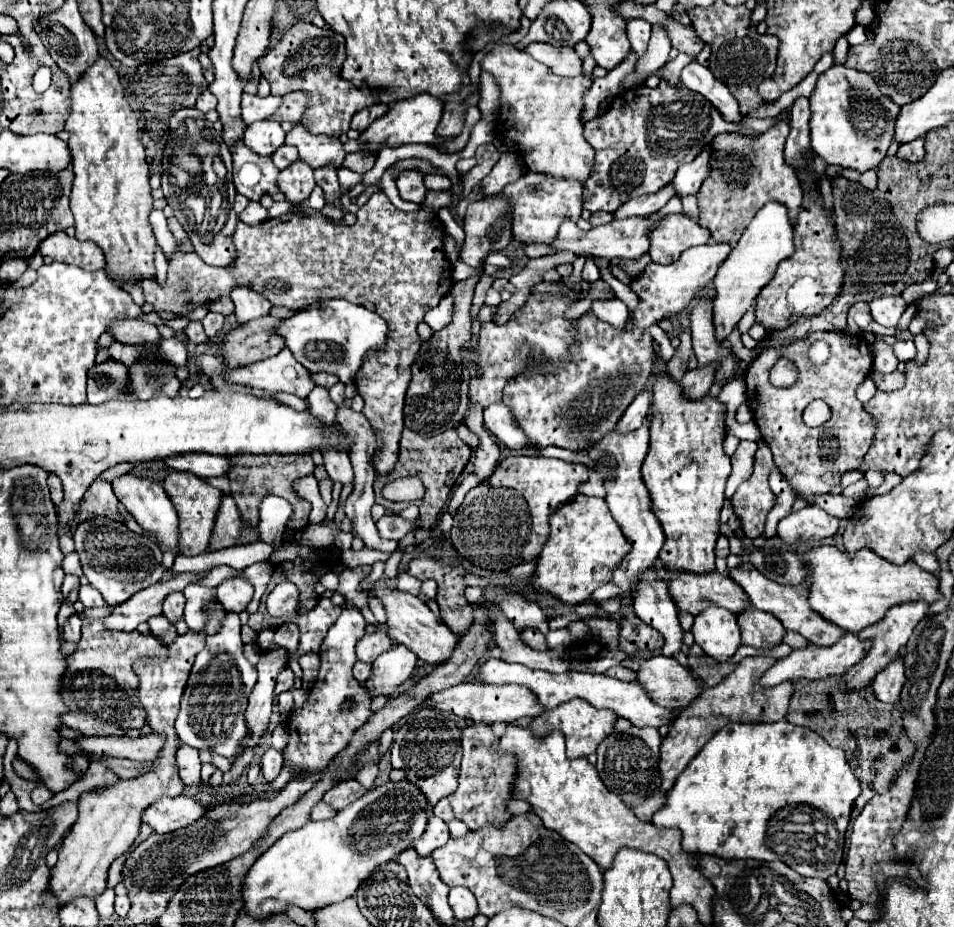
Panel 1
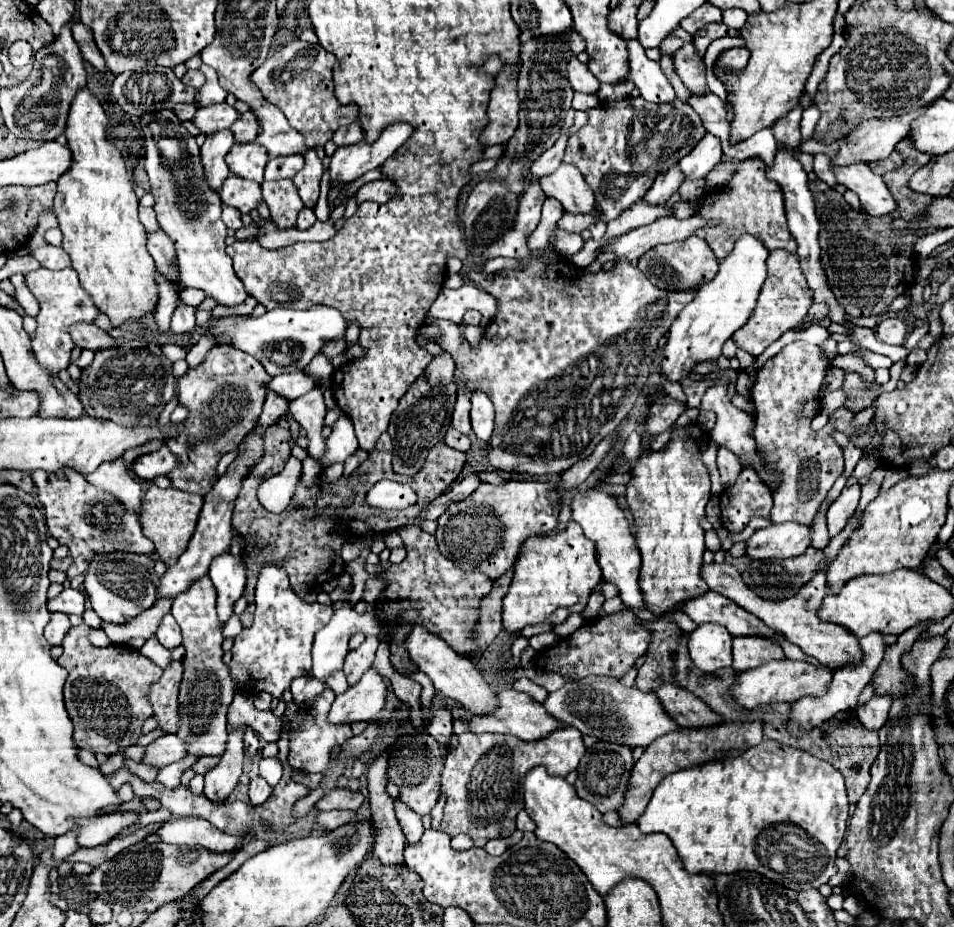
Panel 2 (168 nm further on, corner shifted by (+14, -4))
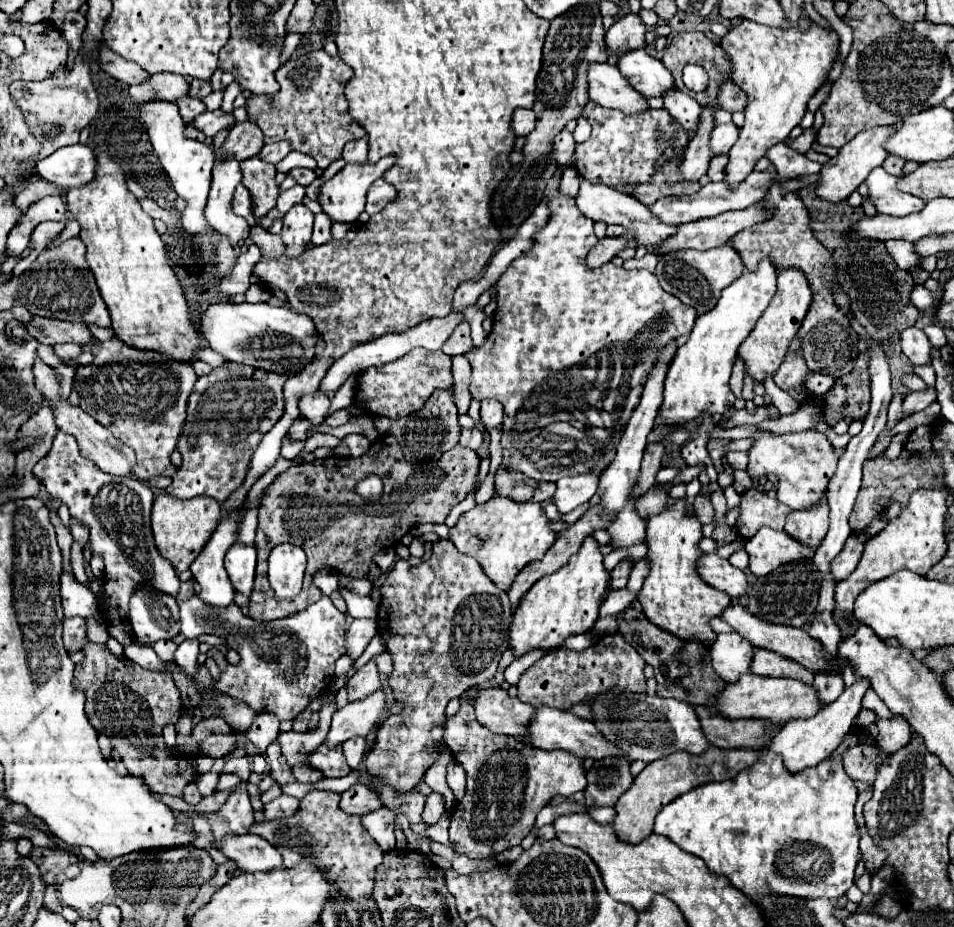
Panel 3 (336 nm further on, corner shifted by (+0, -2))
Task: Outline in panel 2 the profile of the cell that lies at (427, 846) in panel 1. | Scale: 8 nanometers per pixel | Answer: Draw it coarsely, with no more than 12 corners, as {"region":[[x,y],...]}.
{"region":[[396,799],[396,819],[408,845],[424,831],[422,817]]}

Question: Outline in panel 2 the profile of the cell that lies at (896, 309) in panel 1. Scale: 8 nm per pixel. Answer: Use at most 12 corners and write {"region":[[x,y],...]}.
{"region":[[898,317],[884,319],[876,327],[880,341],[904,345],[906,321]]}

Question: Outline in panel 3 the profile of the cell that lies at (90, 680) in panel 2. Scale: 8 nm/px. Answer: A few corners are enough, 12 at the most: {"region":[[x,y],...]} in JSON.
{"region":[[84,645],[74,679],[90,725],[152,791],[182,797],[190,767],[162,727],[172,673]]}

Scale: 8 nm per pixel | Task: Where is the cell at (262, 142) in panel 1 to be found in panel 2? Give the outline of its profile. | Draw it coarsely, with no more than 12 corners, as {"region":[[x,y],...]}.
{"region":[[256,143],[226,155],[232,175],[262,183],[268,155]]}

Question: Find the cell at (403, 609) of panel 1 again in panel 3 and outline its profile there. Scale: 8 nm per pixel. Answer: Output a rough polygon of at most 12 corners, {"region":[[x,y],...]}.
{"region":[[478,687],[476,719],[526,741],[532,705],[500,687]]}

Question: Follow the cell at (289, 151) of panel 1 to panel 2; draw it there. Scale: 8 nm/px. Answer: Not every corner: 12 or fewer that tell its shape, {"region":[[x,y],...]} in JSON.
{"region":[[302,155],[270,159],[264,179],[292,179],[304,167]]}

